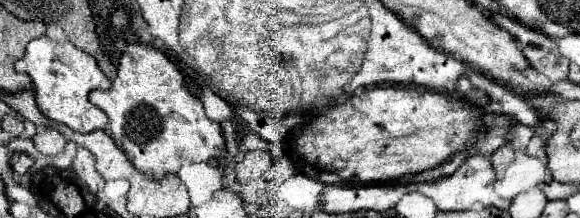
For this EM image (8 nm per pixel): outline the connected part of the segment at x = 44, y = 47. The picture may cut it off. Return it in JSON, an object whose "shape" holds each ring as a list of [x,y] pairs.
{"shape":[[[41,36],[27,46],[27,54],[17,62],[17,72],[31,76],[39,110],[47,118],[67,124],[71,130],[83,134],[105,128],[107,114],[89,102],[89,92],[95,88],[111,88],[111,80],[99,70],[91,54],[75,48],[69,40],[57,42]]]}

